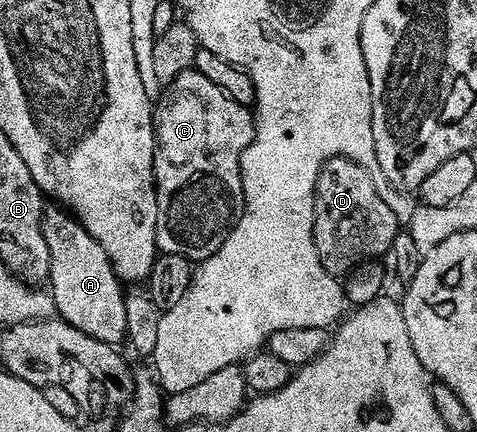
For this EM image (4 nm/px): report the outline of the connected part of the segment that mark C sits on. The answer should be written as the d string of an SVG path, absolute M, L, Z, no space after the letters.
M193 67L187 69L178 79L174 79L172 84L163 90L164 98L158 101L158 108L154 113L156 122L156 194L158 195L158 239L156 248L161 254L184 256L191 263L199 263L210 259L223 247L226 239L234 231L234 227L239 223L244 212L244 180L242 179L242 155L250 147L250 143L256 134L256 118L253 110L246 105L240 105L218 83L210 83L206 75L202 75L200 70Z

